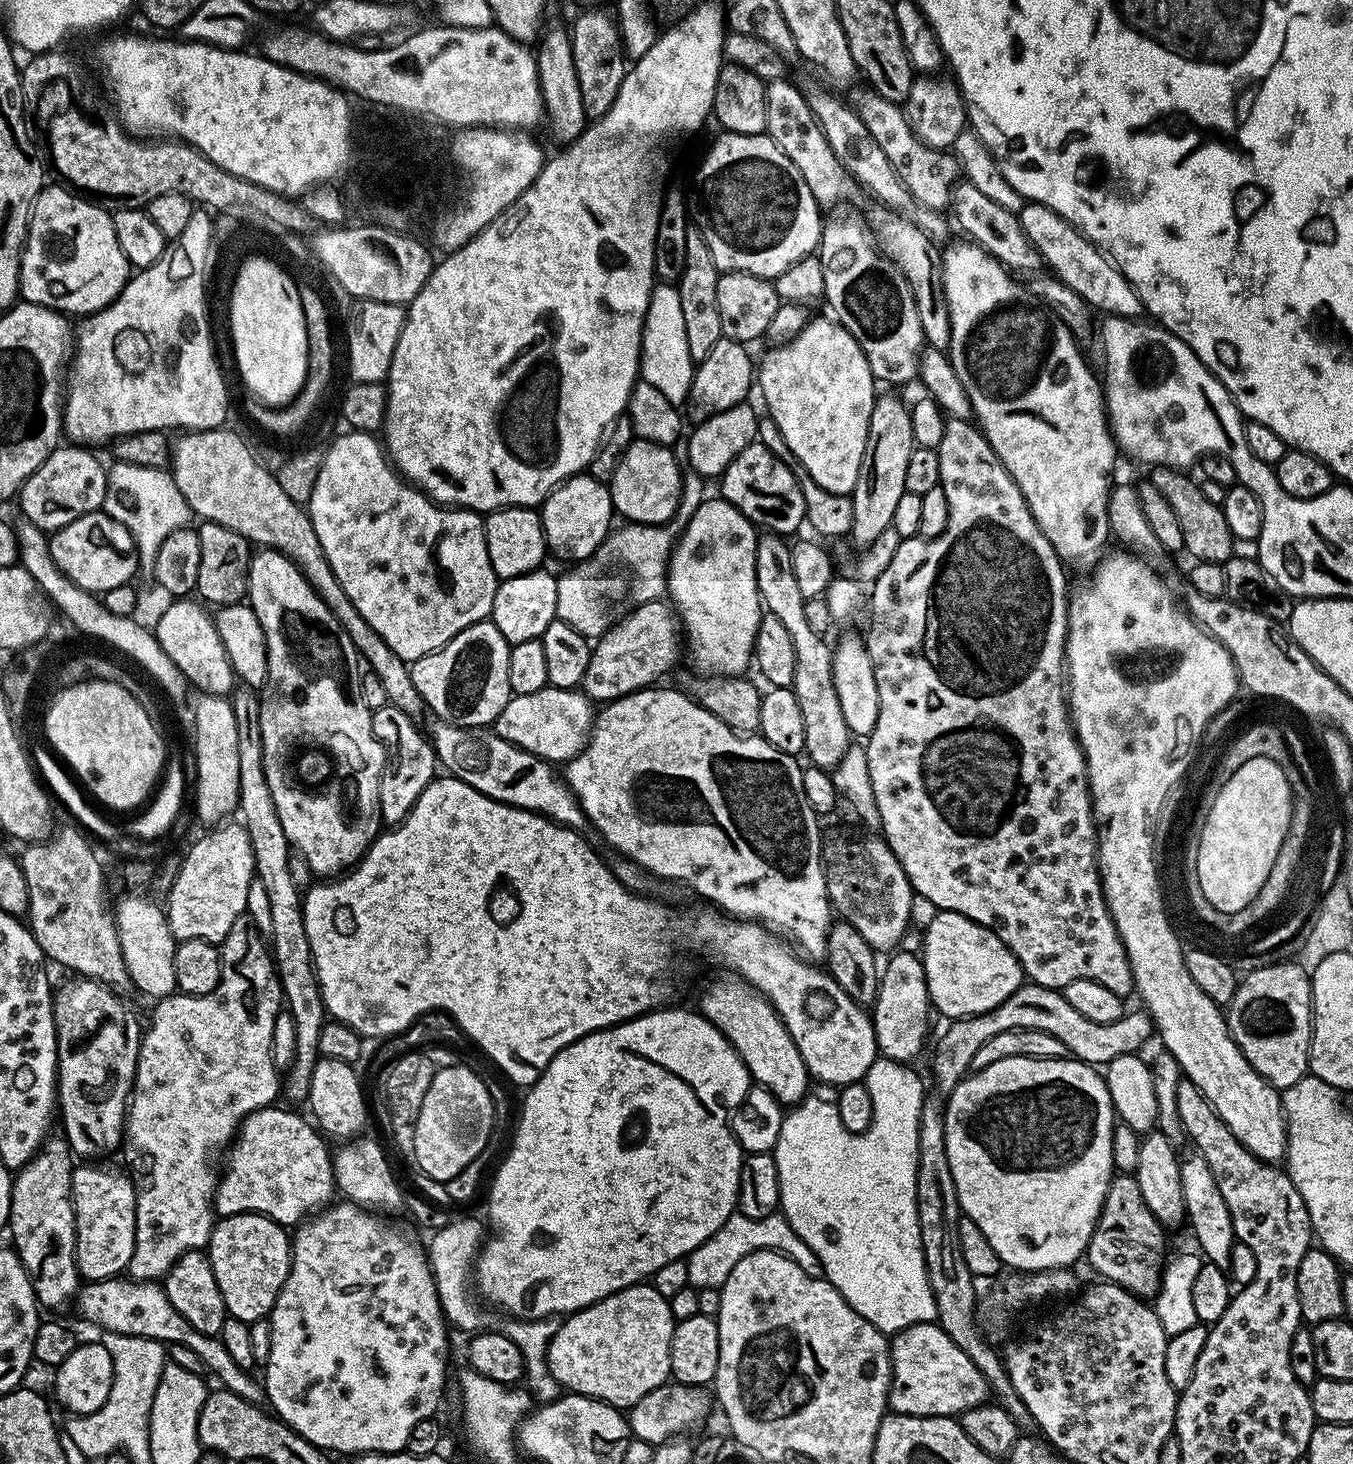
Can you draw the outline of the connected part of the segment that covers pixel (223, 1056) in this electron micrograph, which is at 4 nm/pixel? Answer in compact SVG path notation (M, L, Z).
M247 914L239 916L230 926L230 934L219 945L221 962L221 980L216 989L205 996L188 996L173 994L163 997L160 1004L152 1012L152 1029L143 1033L140 1042L140 1053L136 1063L136 1077L132 1083L132 1095L128 1101L128 1114L124 1122L124 1139L122 1153L128 1159L130 1175L136 1185L136 1237L134 1238L134 1254L126 1269L127 1275L133 1280L159 1281L182 1258L182 1254L204 1250L208 1247L208 1239L214 1223L214 1197L218 1183L218 1164L216 1168L216 1152L223 1153L235 1140L237 1131L244 1119L259 1108L269 1107L272 1100L282 1092L282 1080L278 1069L272 1064L270 1046L274 1034L274 1018L282 1011L282 993L280 982L276 978L276 965L272 963L272 954L266 943L266 936Z

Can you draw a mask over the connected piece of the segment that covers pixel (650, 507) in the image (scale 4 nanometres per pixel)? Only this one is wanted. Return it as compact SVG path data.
M633 439L632 443L619 454L619 460L616 464L610 479L610 491L612 493L612 506L617 513L620 512L625 517L625 521L634 524L665 524L672 515L675 514L676 507L680 502L681 461L678 459L675 451L671 447L656 444L654 441L644 439Z

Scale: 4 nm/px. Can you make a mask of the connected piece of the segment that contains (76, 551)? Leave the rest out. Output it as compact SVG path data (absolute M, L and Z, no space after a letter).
M102 510L86 514L51 533L48 545L50 546L52 561L58 566L58 570L62 570L62 574L66 574L66 578L70 578L79 588L87 592L103 594L106 590L114 590L114 586L129 583L133 579L132 575L135 574L136 568L138 569L136 543L130 534L130 530L126 530L126 526L122 526Z

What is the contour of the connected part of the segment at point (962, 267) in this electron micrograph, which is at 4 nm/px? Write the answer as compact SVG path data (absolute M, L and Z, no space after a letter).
M971 242L963 243L949 243L944 249L949 248L945 250L944 256L942 252L942 259L938 264L940 281L944 287L944 297L950 314L950 338L946 349L948 362L954 366L954 374L958 374L958 381L961 382L962 389L966 392L966 398L969 399L972 407L975 423L983 432L984 437L987 438L988 445L994 450L997 460L1012 475L1012 481L1018 486L1020 493L1023 494L1034 522L1038 522L1038 526L1050 542L1050 546L1054 546L1054 550L1060 555L1061 561L1065 565L1088 563L1091 565L1101 559L1102 552L1099 552L1099 548L1107 540L1110 540L1108 493L1114 484L1114 481L1112 481L1112 467L1116 464L1116 452L1118 454L1118 445L1109 431L1108 415L1105 412L1101 383L1098 381L1097 375L1095 373L1093 375L1088 370L1088 364L1084 361L1083 354L1080 353L1081 345L1055 313L1036 299L1023 283L1020 285L1015 280L1017 277L1004 265L999 264L985 248Z

